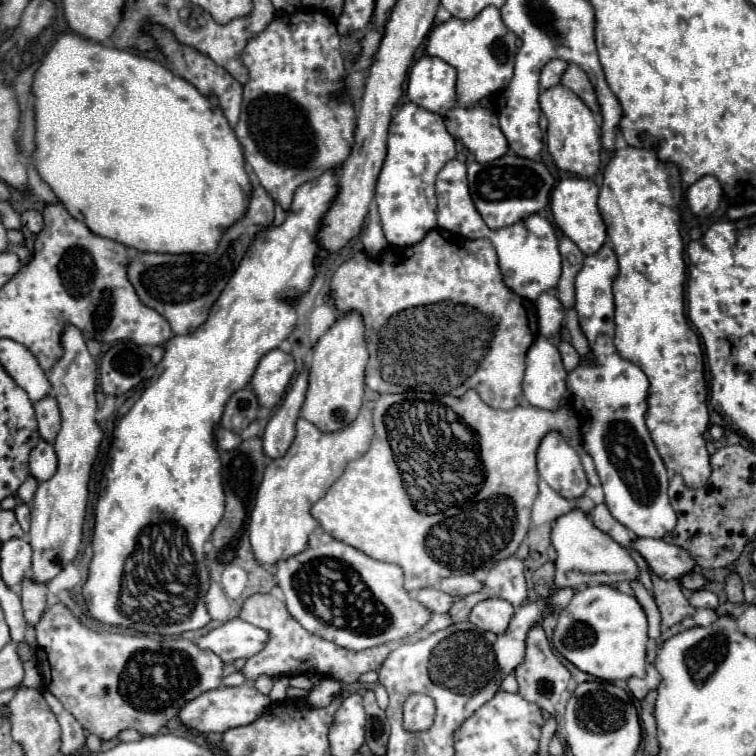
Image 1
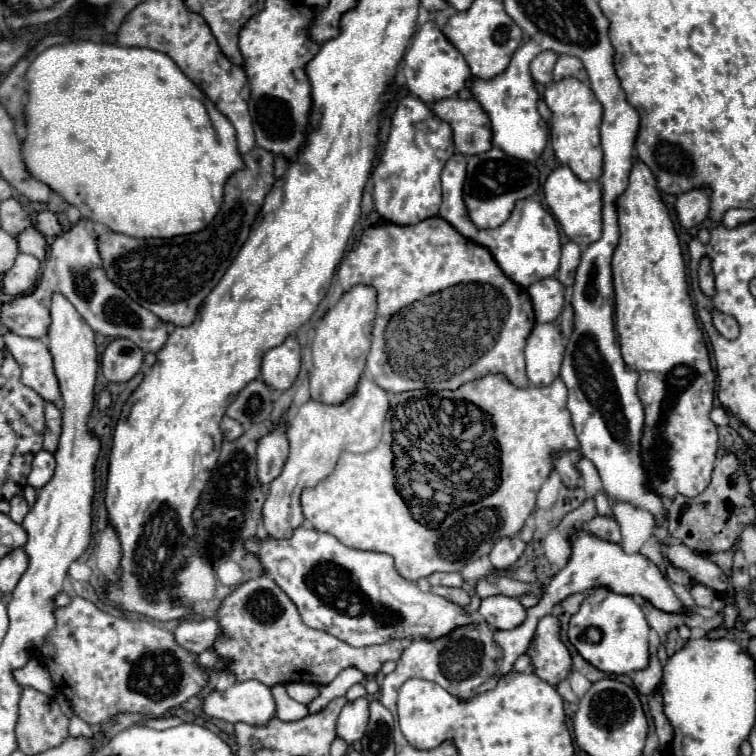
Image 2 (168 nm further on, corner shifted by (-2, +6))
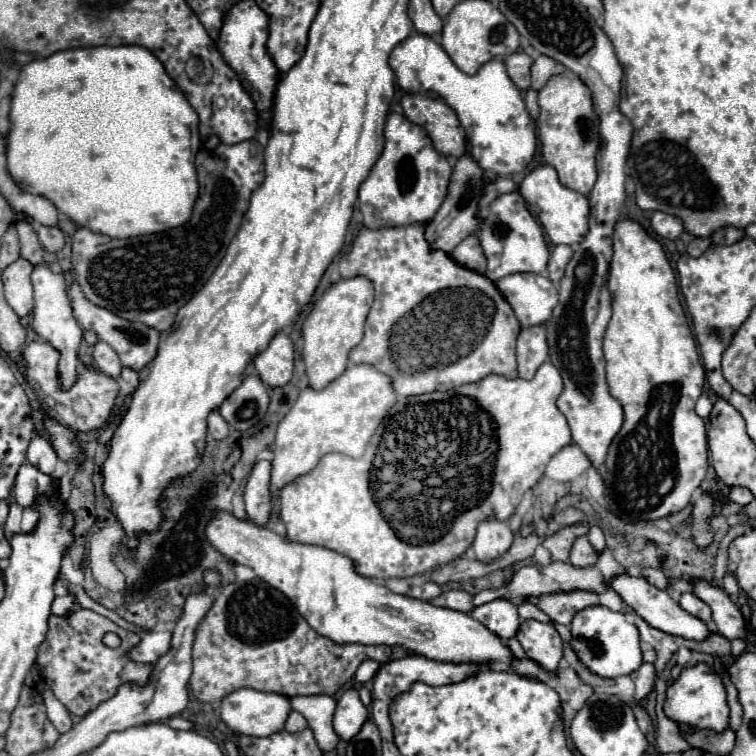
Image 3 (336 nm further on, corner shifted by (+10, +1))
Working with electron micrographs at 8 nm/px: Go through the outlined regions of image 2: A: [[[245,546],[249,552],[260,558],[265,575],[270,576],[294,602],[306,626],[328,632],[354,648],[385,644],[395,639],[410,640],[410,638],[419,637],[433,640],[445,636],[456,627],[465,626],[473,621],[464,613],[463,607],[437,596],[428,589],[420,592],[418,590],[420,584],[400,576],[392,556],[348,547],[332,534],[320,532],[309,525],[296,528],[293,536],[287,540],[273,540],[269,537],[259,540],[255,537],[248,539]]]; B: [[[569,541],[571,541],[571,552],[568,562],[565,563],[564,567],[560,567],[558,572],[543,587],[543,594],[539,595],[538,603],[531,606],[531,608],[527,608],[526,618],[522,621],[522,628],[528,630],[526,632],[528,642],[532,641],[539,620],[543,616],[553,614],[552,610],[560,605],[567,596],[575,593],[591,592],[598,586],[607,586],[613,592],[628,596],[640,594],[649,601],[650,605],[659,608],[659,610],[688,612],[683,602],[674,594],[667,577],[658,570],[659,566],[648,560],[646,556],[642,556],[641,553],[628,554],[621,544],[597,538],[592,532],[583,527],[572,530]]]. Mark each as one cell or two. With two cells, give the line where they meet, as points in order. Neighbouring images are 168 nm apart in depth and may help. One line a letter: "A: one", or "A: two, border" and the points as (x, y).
A: one
B: one

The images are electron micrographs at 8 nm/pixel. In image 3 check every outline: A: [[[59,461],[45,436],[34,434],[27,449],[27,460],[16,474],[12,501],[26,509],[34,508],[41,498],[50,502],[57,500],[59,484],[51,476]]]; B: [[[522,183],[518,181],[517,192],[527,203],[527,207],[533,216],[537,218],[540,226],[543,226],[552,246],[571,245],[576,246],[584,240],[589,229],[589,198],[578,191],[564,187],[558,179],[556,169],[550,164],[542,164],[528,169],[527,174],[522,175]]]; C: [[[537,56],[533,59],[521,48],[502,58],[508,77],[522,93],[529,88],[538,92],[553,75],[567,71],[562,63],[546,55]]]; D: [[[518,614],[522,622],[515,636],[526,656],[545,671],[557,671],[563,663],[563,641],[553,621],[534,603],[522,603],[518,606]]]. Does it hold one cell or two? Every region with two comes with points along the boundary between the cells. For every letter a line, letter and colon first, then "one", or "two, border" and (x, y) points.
A: two, border (26, 462), (39, 468), (51, 475)
B: one
C: two, border (533, 59), (530, 67), (530, 87)
D: two, border (522, 621), (532, 618), (552, 624)

